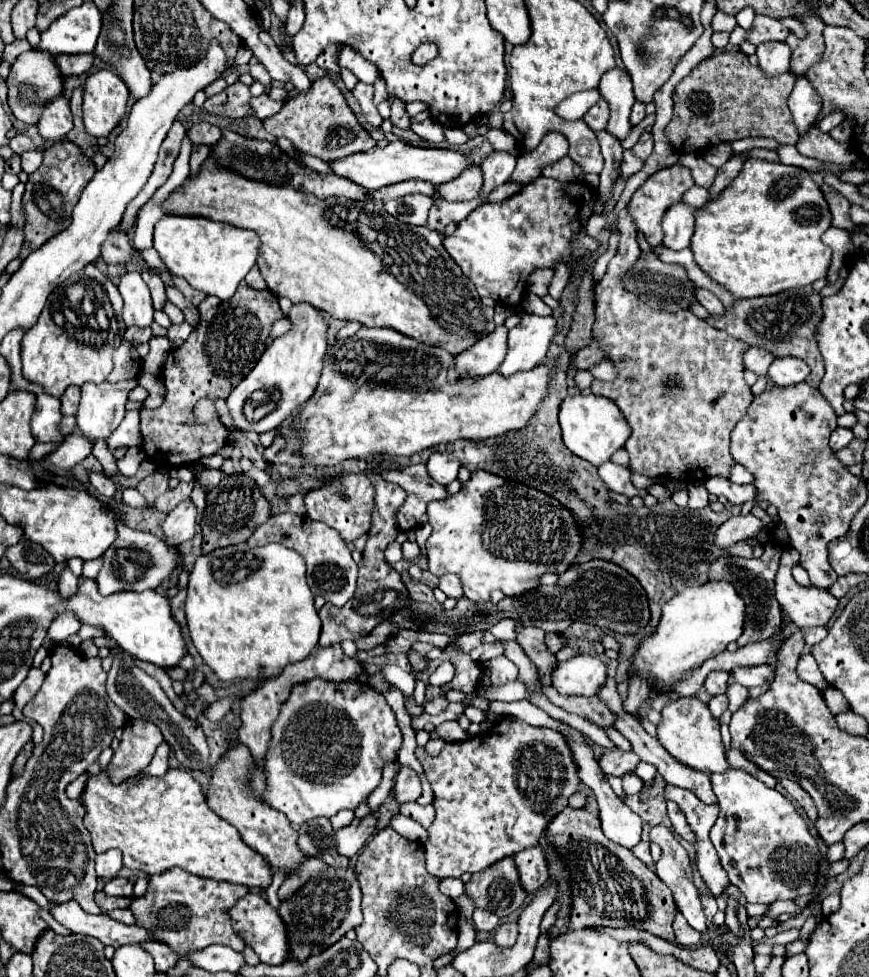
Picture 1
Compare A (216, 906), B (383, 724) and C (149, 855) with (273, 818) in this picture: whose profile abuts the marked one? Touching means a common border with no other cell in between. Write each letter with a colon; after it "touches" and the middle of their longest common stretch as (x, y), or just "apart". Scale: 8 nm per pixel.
A: apart
B: touches (269, 805)
C: touches (238, 834)

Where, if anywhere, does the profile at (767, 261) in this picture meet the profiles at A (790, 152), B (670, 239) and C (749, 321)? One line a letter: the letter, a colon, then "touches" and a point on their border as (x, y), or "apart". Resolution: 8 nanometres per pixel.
A: touches (795, 166)
B: touches (694, 228)
C: touches (773, 294)

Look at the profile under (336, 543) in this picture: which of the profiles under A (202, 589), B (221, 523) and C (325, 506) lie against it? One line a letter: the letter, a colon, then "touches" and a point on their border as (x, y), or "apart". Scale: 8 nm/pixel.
A: touches (293, 550)
B: touches (257, 526)
C: touches (330, 527)

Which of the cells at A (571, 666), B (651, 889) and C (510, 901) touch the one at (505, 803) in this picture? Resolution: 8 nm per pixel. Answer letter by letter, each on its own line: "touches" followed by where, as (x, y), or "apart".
A: apart
B: touches (556, 816)
C: touches (492, 864)

